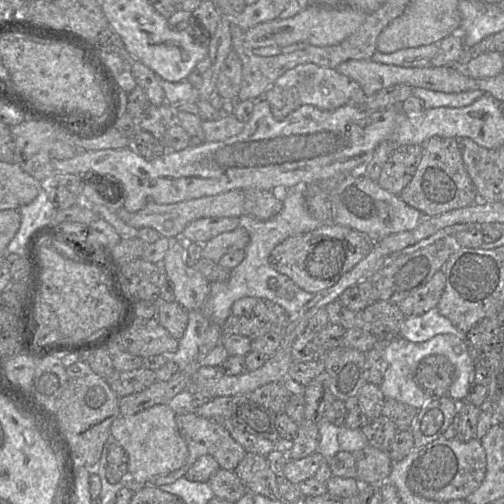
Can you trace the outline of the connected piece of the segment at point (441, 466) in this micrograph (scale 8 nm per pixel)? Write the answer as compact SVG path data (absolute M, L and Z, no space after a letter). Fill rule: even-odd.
M476 437L469 441L457 438L446 440L438 438L417 448L415 464L408 469L408 488L426 499L446 502L463 500L472 494L482 483L486 473L486 454Z

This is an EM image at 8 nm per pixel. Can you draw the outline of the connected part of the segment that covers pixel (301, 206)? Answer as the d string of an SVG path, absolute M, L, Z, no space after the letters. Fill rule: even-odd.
M295 185L288 188L282 194L283 208L268 220L260 220L249 214L239 217L239 226L244 228L250 237L249 243L244 248L245 257L243 261L231 270L228 280L210 284L210 293L200 309L188 311L188 325L181 339L178 340L177 350L169 355L179 369L184 369L198 354L198 326L204 321L211 320L223 325L232 314L232 305L243 297L254 297L257 299L270 300L285 309L291 318L295 318L301 308L312 300L315 294L306 292L296 285L288 276L277 272L269 263L272 250L289 237L300 235L314 230L324 222L319 221L311 215L305 199L305 185ZM294 291L295 296L291 300L286 299L286 293Z

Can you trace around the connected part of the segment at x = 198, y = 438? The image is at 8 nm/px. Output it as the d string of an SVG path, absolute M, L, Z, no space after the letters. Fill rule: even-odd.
M193 412L187 414L176 414L175 422L177 429L181 437L186 442L188 448L187 460L181 468L168 474L152 478L145 485L155 485L160 487L162 485L175 482L177 479L184 477L188 469L193 465L197 458L202 455L213 456L217 460L219 467L222 469L234 470L247 453L242 445L231 436L229 431L214 420L200 417Z

